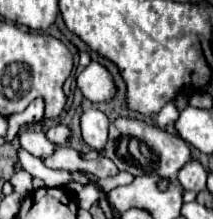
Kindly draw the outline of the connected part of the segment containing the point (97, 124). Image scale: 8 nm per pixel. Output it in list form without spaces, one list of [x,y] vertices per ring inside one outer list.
[[[87,109],[81,117],[81,133],[83,141],[101,153],[101,149],[105,149],[105,137],[109,135],[109,119],[97,109]]]

